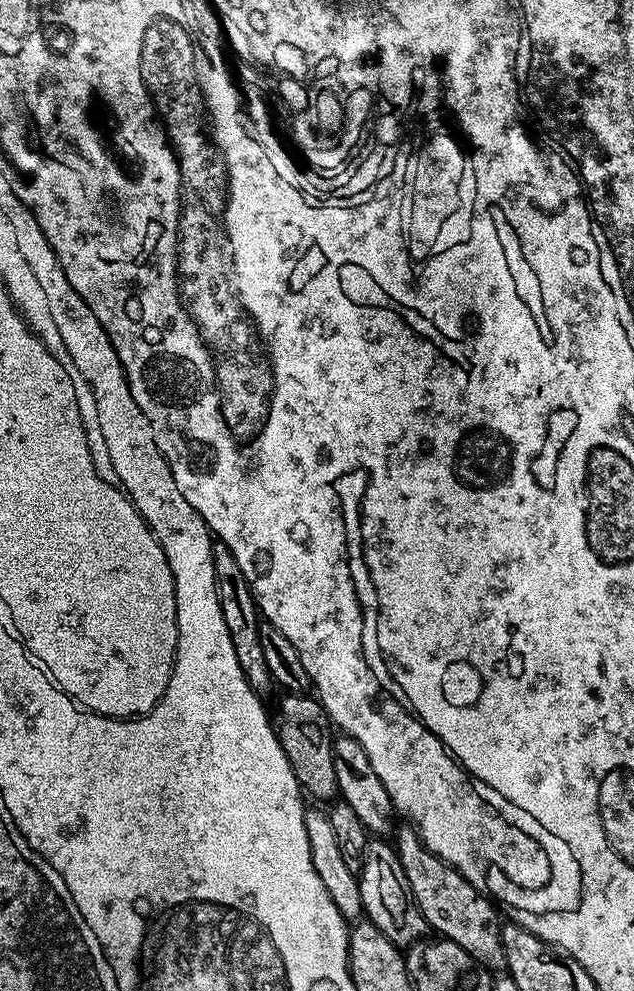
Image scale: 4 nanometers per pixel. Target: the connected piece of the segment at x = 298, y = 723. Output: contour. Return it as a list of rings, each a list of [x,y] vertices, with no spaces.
[[[284,694],[281,697],[276,712],[274,708],[274,727],[301,789],[316,799],[313,801],[335,801],[338,796],[338,774],[334,772],[334,736],[328,733],[330,721],[326,710],[312,694]]]

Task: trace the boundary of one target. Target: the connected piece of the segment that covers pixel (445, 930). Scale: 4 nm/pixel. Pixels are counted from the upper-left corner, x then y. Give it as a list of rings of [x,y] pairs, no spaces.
[[[397,827],[394,832],[396,857],[406,870],[410,890],[426,918],[429,929],[443,939],[454,942],[489,970],[504,968],[504,947],[502,946],[502,919],[496,913],[497,905],[485,893],[466,882],[456,868],[452,868],[442,858],[438,858],[420,840],[415,827]]]

